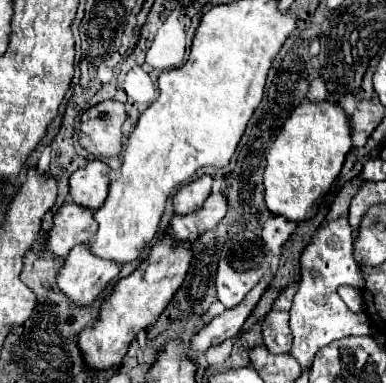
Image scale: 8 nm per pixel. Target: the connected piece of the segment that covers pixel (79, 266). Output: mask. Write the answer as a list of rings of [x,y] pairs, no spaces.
[[[88,245],[74,247],[58,275],[58,287],[80,307],[90,305],[120,273],[120,263],[96,257]]]

